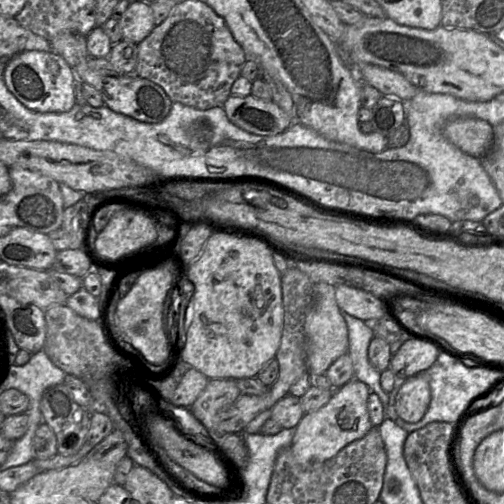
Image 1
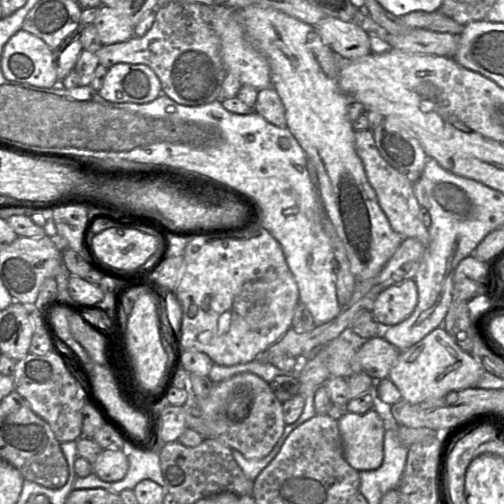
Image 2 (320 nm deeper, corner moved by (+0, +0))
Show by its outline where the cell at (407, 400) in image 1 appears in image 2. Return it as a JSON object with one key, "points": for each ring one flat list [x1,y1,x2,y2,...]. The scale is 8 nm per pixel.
{"points":[[438,327,410,348,400,351,388,379,398,388,401,399,415,404,475,387,483,373,482,367,457,345,445,329]]}

